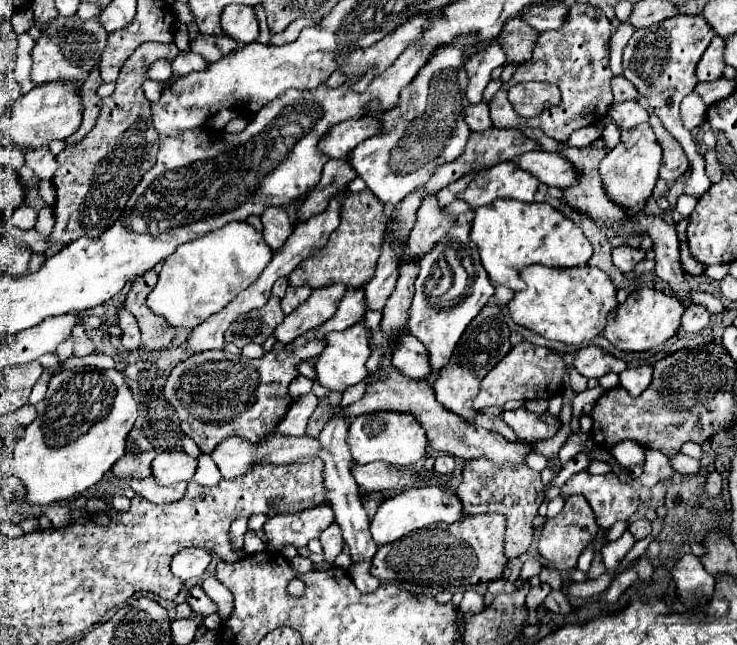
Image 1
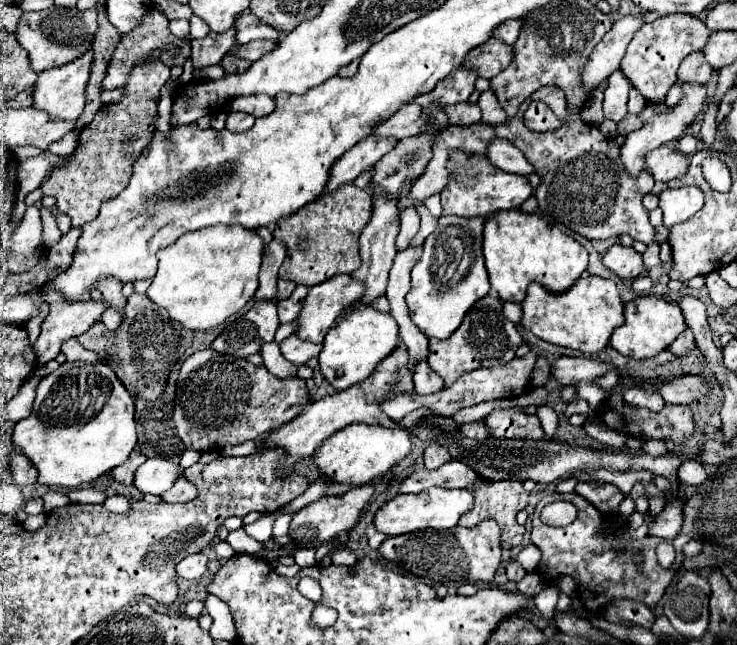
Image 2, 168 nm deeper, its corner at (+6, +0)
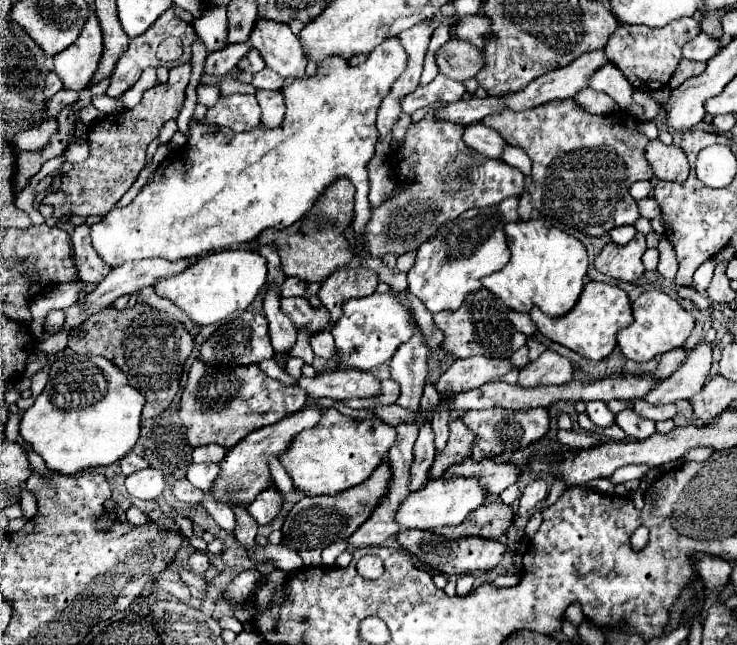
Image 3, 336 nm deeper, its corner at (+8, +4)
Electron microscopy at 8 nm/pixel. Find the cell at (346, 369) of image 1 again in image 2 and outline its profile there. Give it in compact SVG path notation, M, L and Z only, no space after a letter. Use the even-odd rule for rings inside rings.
M360 306L356 312L330 328L320 352L320 372L336 392L362 382L372 374L376 364L384 360L398 344L398 326L390 314L376 312L372 306Z

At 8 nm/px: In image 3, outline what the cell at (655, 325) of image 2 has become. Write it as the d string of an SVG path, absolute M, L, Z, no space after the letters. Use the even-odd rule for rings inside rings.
M646 292L632 302L634 324L618 332L618 346L622 354L634 362L648 362L656 356L662 356L668 350L684 346L690 332L694 330L694 318L686 312L674 298L664 292Z

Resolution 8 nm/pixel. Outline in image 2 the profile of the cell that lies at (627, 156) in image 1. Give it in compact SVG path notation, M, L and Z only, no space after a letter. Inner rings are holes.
M684 84L684 98L680 100L680 104L668 112L662 112L660 116L652 116L648 124L644 124L640 130L634 130L630 134L626 134L622 146L620 146L620 160L626 168L626 172L630 176L640 176L640 172L646 170L646 154L658 146L662 146L668 140L680 138L684 134L684 130L688 128L688 124L692 124L702 108L706 100L706 88L702 84Z

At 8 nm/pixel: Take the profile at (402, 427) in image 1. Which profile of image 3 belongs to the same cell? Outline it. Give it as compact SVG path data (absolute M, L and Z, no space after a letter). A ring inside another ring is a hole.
M336 408L322 410L322 422L318 426L302 430L294 436L280 462L296 490L304 496L338 494L350 486L364 482L374 468L386 458L388 448L396 442L396 430L378 420L348 418Z

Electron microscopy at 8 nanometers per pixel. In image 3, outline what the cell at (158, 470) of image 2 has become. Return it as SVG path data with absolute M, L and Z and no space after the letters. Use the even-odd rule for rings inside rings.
M146 468L140 472L134 472L126 478L126 490L130 496L140 500L154 500L162 494L166 486L166 478L162 472L154 468Z

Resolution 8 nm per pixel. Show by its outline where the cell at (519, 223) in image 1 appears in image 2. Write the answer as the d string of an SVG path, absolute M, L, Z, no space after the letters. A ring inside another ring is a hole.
M500 210L500 214L486 218L482 252L492 290L500 300L518 304L524 300L530 282L536 280L552 292L564 292L588 266L588 252L580 242L550 226L544 218L522 210Z

